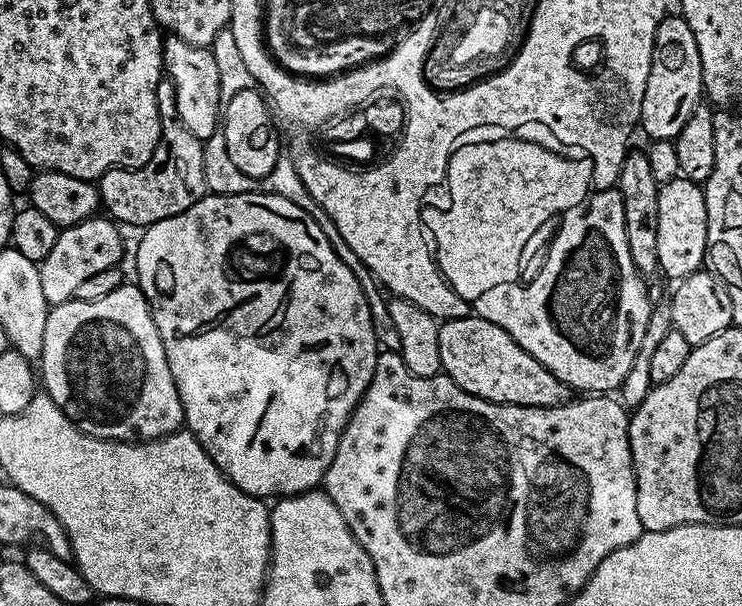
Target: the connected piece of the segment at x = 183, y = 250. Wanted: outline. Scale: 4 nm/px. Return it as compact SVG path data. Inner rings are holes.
M259 191L243 192L233 196L206 194L201 200L194 202L194 206L190 206L190 210L182 210L182 214L178 214L174 218L162 218L158 222L149 224L147 228L143 229L141 236L144 237L141 238L140 245L136 248L137 277L135 276L135 279L148 300L152 317L158 326L158 334L162 338L162 346L166 350L166 362L170 366L170 374L174 378L180 401L184 407L184 424L187 431L191 432L194 439L200 443L202 450L206 450L206 454L215 462L222 475L230 482L234 482L234 486L238 486L238 490L242 490L246 494L261 498L269 498L268 496L283 498L297 496L299 492L310 492L319 489L330 462L334 462L334 454L338 450L338 442L344 432L344 427L348 425L348 417L351 416L352 411L355 410L357 404L364 397L364 391L370 386L378 355L378 345L372 319L370 318L370 306L366 302L366 294L362 294L362 286L358 286L358 278L354 274L350 274L350 266L346 266L346 262L342 262L342 258L338 258L338 254L334 254L334 246L330 246L326 234L322 234L322 226L318 226L318 222L314 222L314 218L310 218L310 214L306 214L306 210L302 210L302 206L294 206L294 202L276 196L272 192Z

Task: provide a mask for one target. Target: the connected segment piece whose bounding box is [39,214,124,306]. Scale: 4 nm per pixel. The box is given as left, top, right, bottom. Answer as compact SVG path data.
M100 214L69 228L60 229L58 242L54 242L50 254L46 254L46 258L39 263L42 294L50 306L73 299L78 285L86 282L86 278L107 268L115 268L121 263L119 260L124 256L124 240L120 237L119 230L121 231L117 221Z

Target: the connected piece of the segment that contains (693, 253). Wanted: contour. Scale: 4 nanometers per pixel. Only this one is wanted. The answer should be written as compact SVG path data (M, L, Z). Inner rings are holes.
M678 175L670 182L658 188L658 262L659 271L665 272L672 282L685 280L690 274L701 271L705 267L708 254L708 215L706 214L706 198L701 185L690 182L686 177Z

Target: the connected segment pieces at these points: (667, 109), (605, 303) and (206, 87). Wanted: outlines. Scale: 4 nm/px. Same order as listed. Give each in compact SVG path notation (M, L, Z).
M665 16L662 22L658 22L658 30L654 34L654 54L650 62L650 78L646 78L646 94L642 94L642 114L640 115L639 127L644 128L644 132L648 135L649 141L654 140L671 140L675 141L678 134L682 134L682 126L686 126L686 122L690 122L690 114L694 114L694 110L702 103L704 96L704 79L702 78L702 58L698 54L698 42L694 42L694 30L690 30L688 23L684 21L684 17L668 17Z
M617 187L595 191L585 203L584 209L561 218L563 232L550 252L524 252L510 262L509 273L504 279L504 292L494 289L495 295L482 294L474 303L475 315L486 322L494 322L522 346L554 378L567 384L580 394L612 394L630 374L634 358L642 346L642 334L646 334L646 322L652 313L647 301L645 277L630 262L630 246L626 246L626 218L622 194Z
M169 35L164 40L164 67L176 91L178 118L182 126L186 126L194 138L202 142L208 140L222 124L222 97L214 54L208 48L199 48Z

